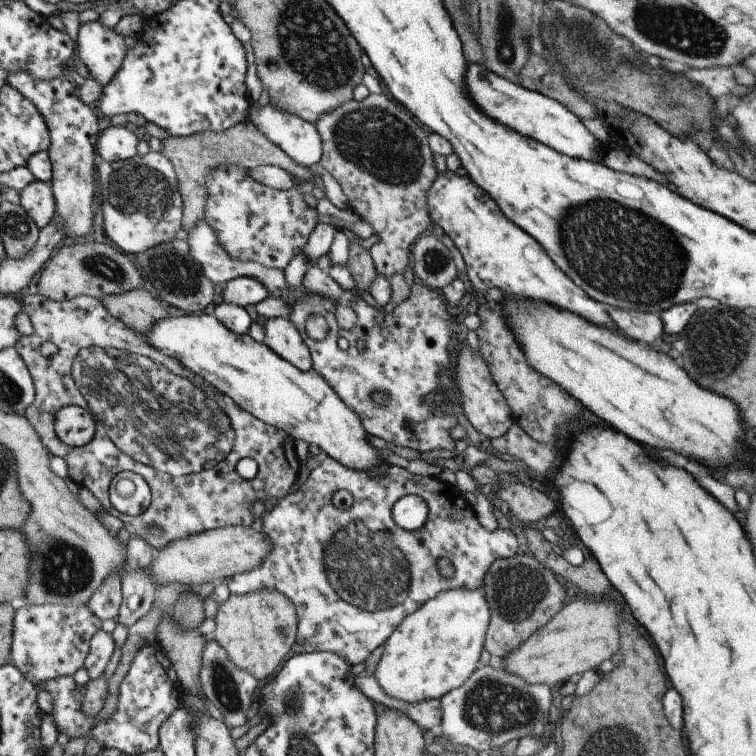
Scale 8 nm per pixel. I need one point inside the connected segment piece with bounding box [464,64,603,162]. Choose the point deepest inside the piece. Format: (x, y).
(542, 118)

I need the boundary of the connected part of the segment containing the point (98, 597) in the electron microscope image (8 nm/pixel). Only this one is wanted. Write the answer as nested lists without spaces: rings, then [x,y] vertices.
[[[120,574],[106,578],[90,598],[89,610],[101,621],[116,620],[122,605]]]

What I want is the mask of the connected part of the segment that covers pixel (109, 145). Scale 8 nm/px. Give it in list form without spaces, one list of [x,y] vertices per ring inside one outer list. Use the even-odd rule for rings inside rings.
[[[110,126],[96,138],[96,152],[99,160],[130,160],[137,154],[138,138],[124,126]]]

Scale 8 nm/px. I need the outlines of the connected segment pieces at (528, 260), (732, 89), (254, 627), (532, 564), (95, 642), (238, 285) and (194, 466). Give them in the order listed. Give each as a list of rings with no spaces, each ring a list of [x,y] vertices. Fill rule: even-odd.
[[[447,171],[446,174],[439,174],[436,180],[432,182],[430,190],[428,190],[428,209],[432,223],[440,226],[444,233],[454,241],[456,248],[460,249],[460,253],[466,263],[466,274],[472,282],[473,286],[480,292],[486,293],[490,288],[500,288],[504,292],[512,292],[518,296],[526,296],[532,300],[544,300],[550,302],[554,306],[560,306],[564,310],[572,310],[580,316],[588,316],[590,322],[602,324],[602,326],[614,326],[614,322],[610,322],[610,316],[606,314],[604,306],[592,298],[588,298],[588,294],[584,294],[584,290],[580,290],[550,258],[544,251],[544,248],[538,244],[532,236],[528,236],[522,228],[518,228],[514,222],[510,222],[500,208],[496,206],[496,202],[484,192],[480,190],[470,178],[460,177],[455,172]]]
[[[686,68],[684,74],[698,86],[702,86],[708,96],[718,98],[718,96],[726,96],[726,94],[734,94],[734,96],[744,96],[748,92],[748,88],[742,88],[734,82],[734,72],[730,68],[708,68],[708,70],[694,70],[694,68]]]
[[[256,590],[250,594],[231,594],[219,605],[215,617],[212,637],[224,648],[232,664],[240,670],[250,672],[258,682],[276,672],[276,668],[286,660],[296,642],[296,606],[284,598],[284,594],[270,590]]]
[[[517,554],[513,558],[492,562],[484,576],[482,592],[490,606],[490,624],[484,636],[484,648],[490,655],[502,659],[526,642],[538,628],[548,624],[565,606],[566,598],[566,592],[555,574],[540,564],[535,556],[528,554]]]
[[[103,629],[98,630],[92,638],[90,644],[88,657],[85,659],[86,670],[90,676],[90,680],[95,678],[102,678],[114,654],[115,642],[113,636],[105,632]]]
[[[239,277],[226,282],[221,295],[223,303],[234,304],[244,309],[248,304],[256,305],[262,302],[268,297],[268,290],[262,282],[254,278]]]
[[[30,290],[23,293],[19,301],[22,304],[21,312],[29,316],[34,327],[34,332],[30,336],[21,336],[14,347],[26,364],[35,387],[34,404],[25,411],[24,418],[32,424],[49,454],[66,461],[69,483],[74,488],[88,489],[108,514],[119,518],[128,528],[125,535],[138,534],[157,552],[178,538],[206,530],[258,525],[260,506],[267,508],[290,494],[302,467],[295,440],[242,410],[232,398],[193,374],[178,360],[154,350],[146,335],[130,329],[124,322],[111,316],[100,299],[76,296],[72,300],[54,301]],[[44,342],[56,345],[56,356],[42,355],[41,346]],[[66,406],[80,406],[90,411],[92,420],[96,422],[96,434],[92,442],[84,446],[66,446],[55,434],[56,414]],[[246,457],[258,464],[258,474],[252,480],[244,480],[236,469],[238,462]],[[123,471],[142,476],[150,488],[151,504],[140,516],[126,516],[110,504],[110,482]],[[152,526],[160,530],[160,536],[150,532]]]

